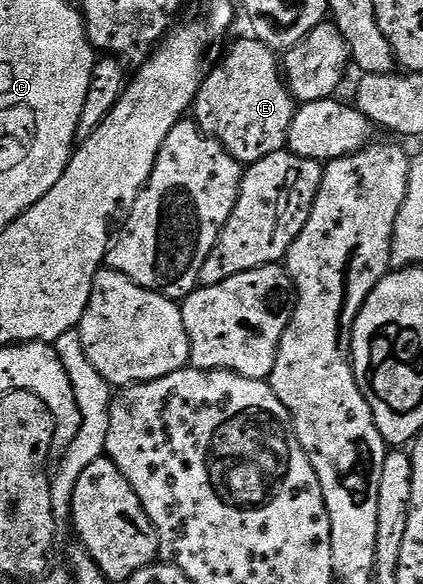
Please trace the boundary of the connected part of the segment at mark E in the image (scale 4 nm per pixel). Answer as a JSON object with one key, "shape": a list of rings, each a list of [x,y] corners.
{"shape":[[[247,39],[238,41],[224,61],[205,75],[194,105],[194,119],[204,135],[217,140],[242,166],[285,151],[290,122],[298,107],[282,79],[277,53],[258,39]]]}

